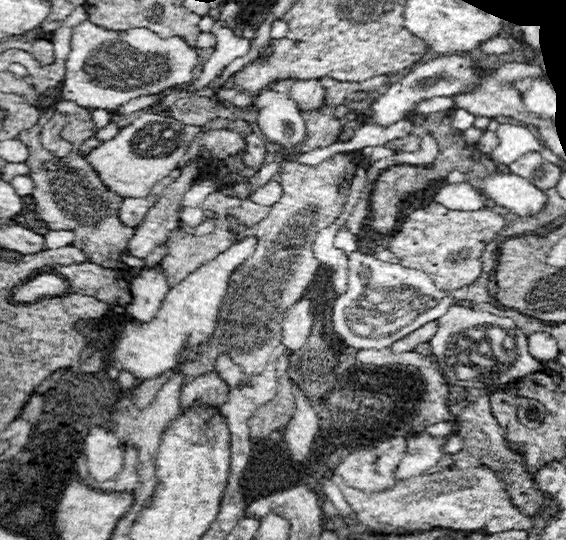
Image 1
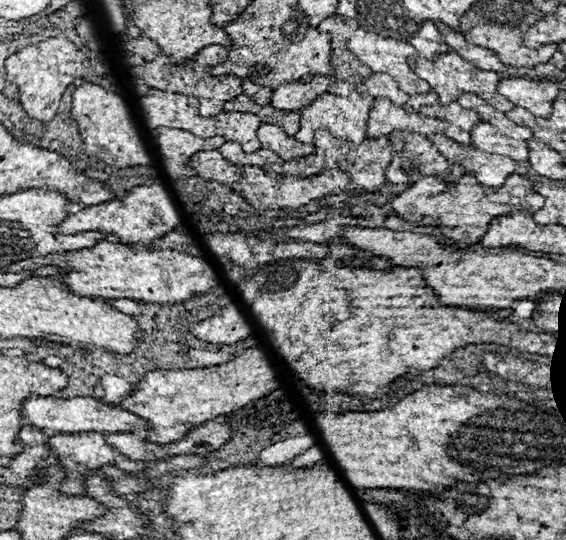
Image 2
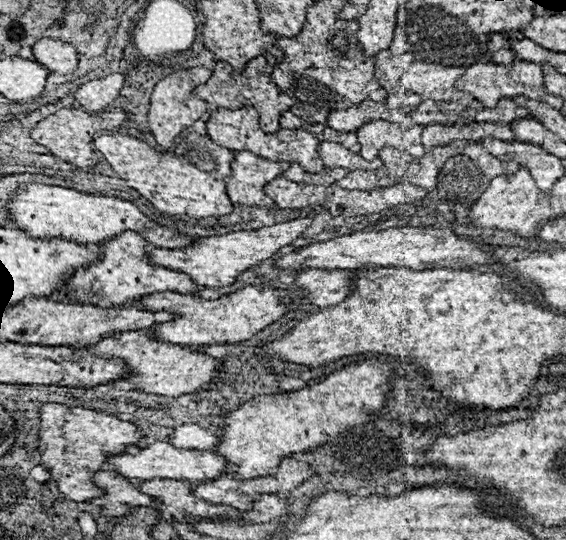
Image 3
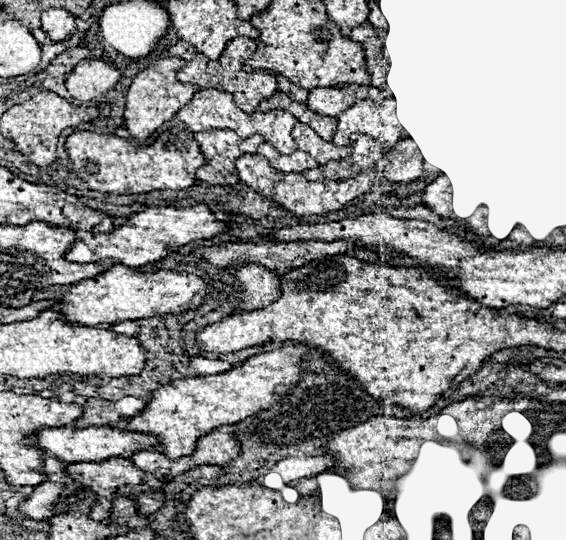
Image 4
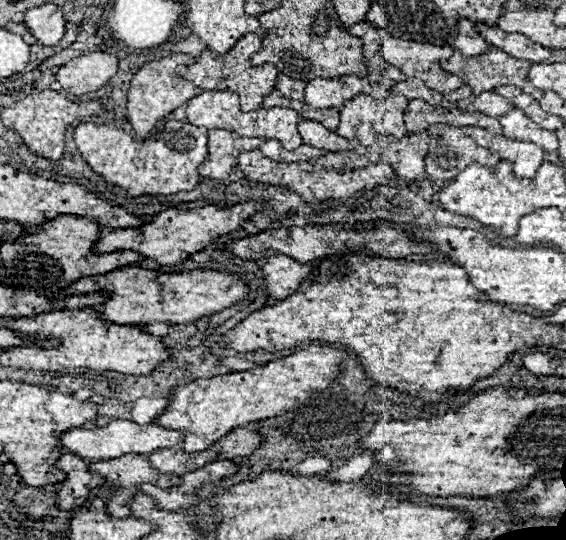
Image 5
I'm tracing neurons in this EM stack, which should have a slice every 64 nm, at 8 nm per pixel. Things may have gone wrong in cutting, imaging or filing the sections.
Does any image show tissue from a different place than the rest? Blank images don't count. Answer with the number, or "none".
1

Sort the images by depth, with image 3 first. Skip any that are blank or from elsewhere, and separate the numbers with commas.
3, 5, 2, 4

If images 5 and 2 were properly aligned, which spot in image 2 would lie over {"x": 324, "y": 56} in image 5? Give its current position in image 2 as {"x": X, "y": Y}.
{"x": 291, "y": 56}

